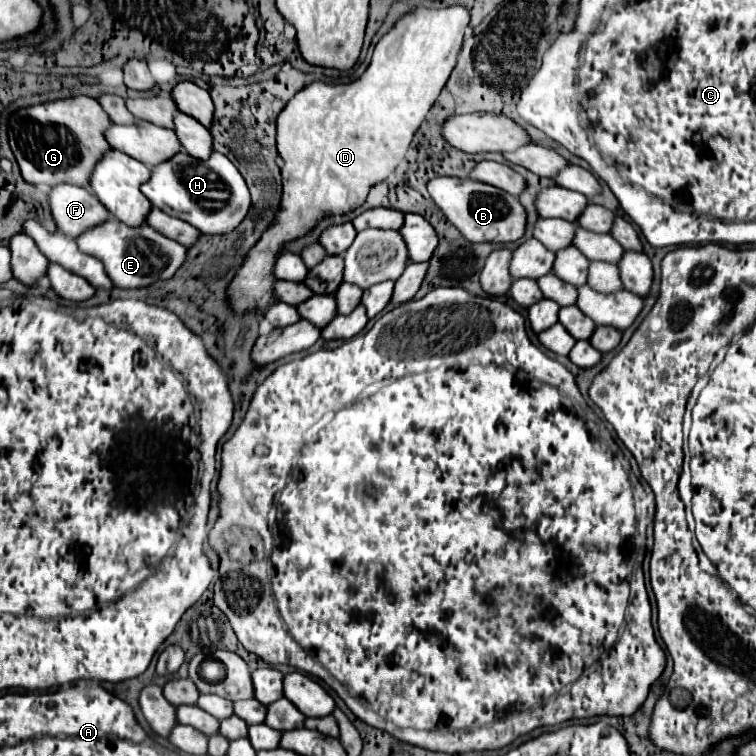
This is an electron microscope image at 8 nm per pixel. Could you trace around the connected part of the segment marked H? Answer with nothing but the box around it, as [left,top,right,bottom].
[142,151,250,235]

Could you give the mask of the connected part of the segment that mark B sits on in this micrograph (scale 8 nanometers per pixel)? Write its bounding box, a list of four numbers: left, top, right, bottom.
[428,177,526,243]

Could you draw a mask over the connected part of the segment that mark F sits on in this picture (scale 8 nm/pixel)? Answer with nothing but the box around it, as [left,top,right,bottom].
[50,185,110,239]

